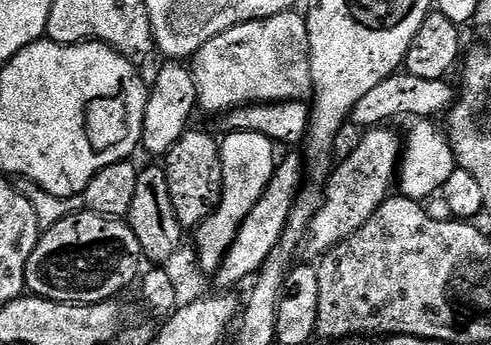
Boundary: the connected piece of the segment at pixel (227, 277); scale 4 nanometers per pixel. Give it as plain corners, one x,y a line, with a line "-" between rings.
300,155
280,157
279,163
273,169
273,177
267,186
267,190
263,190
263,194
259,198
259,202
255,202
255,206
251,210
251,214
247,214
247,218
241,223
239,234
231,250
224,258
217,273
218,289
229,290
232,284
237,284
240,280
248,281
250,278
256,277
261,271
263,262
267,262
267,258
271,254
271,250
275,250
275,246
279,242
279,238
283,234
283,230
287,226
287,218
291,214
291,210
295,206
297,196
303,187
303,160

